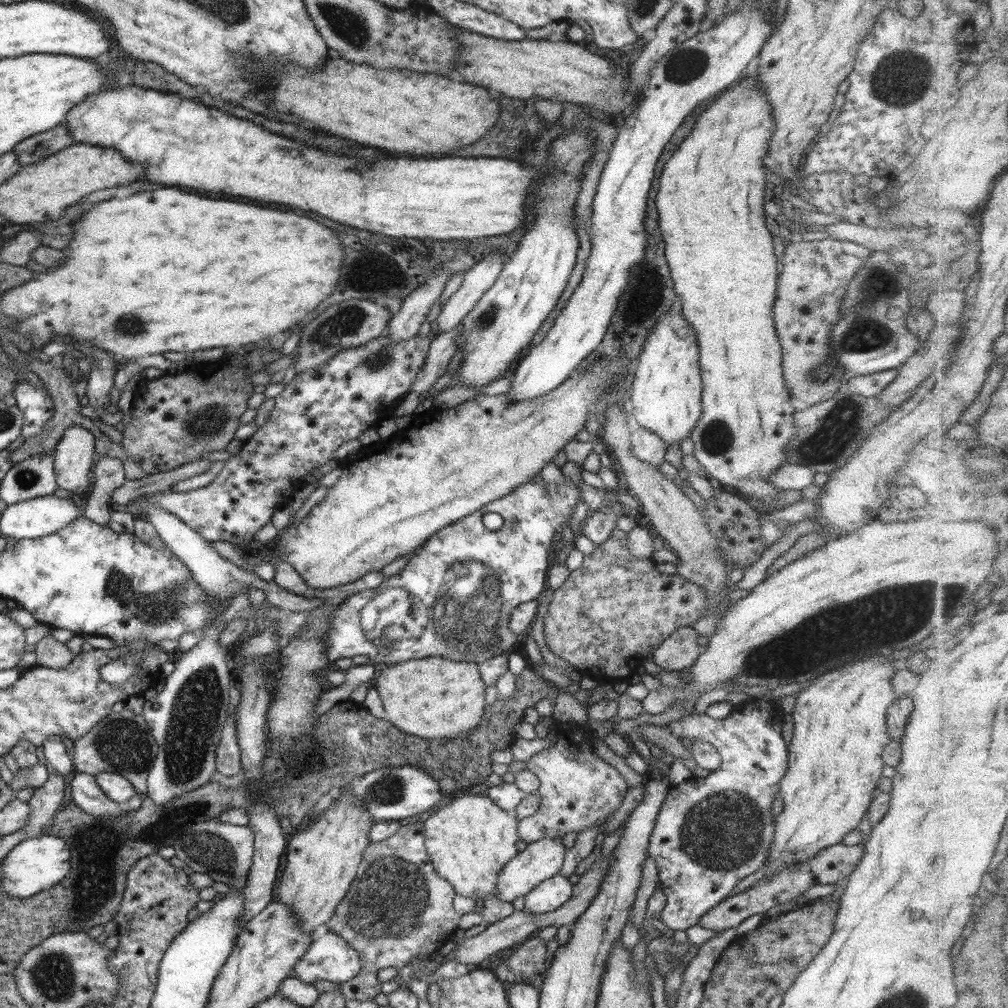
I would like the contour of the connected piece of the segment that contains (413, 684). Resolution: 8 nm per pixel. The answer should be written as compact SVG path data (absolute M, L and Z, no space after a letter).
M426 657L420 660L400 662L387 667L380 676L374 680L373 686L379 692L385 710L385 718L394 722L394 726L406 734L434 740L434 738L456 739L462 738L470 730L475 730L483 719L486 705L484 690L486 685L481 679L478 664L468 662L454 662L447 658Z

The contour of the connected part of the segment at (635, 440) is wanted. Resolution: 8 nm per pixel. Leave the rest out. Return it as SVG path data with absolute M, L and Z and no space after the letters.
M640 427L631 434L630 442L631 454L634 458L656 467L665 461L667 446L657 434Z

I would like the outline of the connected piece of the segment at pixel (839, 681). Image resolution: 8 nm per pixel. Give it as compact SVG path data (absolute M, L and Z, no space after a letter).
M874 655L854 664L842 665L815 678L797 694L792 712L793 738L788 750L788 771L780 782L778 798L782 810L775 818L775 835L770 847L770 867L764 880L775 872L797 865L818 854L819 850L839 843L848 832L858 828L873 801L873 792L882 778L882 754L890 736L887 733L887 708L897 699L892 677L897 669L891 656Z

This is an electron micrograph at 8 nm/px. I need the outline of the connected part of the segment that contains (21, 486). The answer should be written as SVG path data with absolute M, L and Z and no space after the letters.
M55 451L41 452L28 460L16 462L2 481L1 497L8 505L36 497L54 495L57 482L54 477Z

